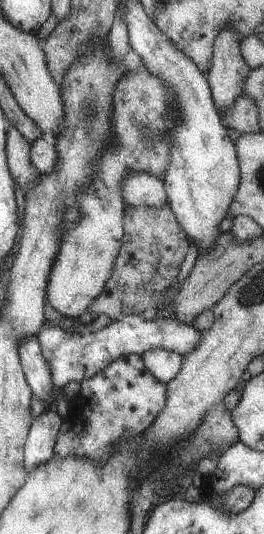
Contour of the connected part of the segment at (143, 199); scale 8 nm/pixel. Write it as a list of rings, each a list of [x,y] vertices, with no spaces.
[[[132,172],[124,183],[123,196],[127,206],[162,208],[169,202],[162,180],[148,172]]]

